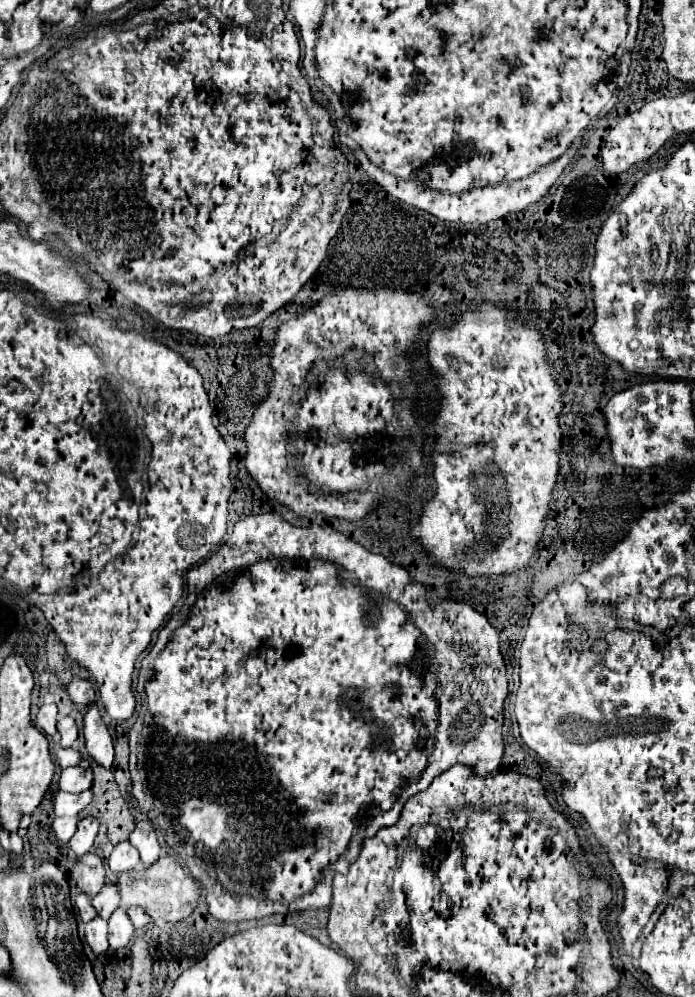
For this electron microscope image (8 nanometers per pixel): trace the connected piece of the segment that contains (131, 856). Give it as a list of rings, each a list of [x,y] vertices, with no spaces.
[[[128,841],[118,843],[112,851],[112,855],[108,857],[108,865],[112,873],[124,873],[124,871],[132,871],[136,869],[140,863],[138,859],[138,851],[136,847],[132,847]]]

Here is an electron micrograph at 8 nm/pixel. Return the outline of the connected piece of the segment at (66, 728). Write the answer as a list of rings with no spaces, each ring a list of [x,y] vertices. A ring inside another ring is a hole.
[[[62,717],[58,721],[58,733],[60,733],[60,747],[72,747],[78,737],[78,727],[72,717]]]

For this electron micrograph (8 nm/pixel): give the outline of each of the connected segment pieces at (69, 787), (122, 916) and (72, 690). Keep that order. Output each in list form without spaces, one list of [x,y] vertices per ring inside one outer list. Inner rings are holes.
[[[68,767],[62,769],[58,787],[66,793],[80,793],[84,789],[90,789],[92,785],[92,771],[90,769],[80,769],[80,767]]]
[[[118,907],[112,917],[110,917],[110,949],[116,951],[116,949],[122,949],[122,947],[128,947],[130,943],[130,937],[134,933],[134,927],[132,927],[132,921],[130,917],[126,915],[126,909],[124,907]]]
[[[74,677],[66,691],[68,691],[68,697],[72,699],[72,703],[80,705],[84,711],[86,711],[86,709],[88,709],[88,705],[90,705],[90,703],[94,703],[94,699],[96,699],[92,683],[88,683],[88,681],[80,679],[80,677]]]

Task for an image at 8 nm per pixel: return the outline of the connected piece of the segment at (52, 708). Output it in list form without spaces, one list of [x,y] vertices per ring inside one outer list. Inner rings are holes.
[[[54,703],[50,705],[42,705],[38,715],[36,715],[36,723],[38,727],[48,733],[48,735],[56,735],[56,715],[58,715],[58,709]]]

